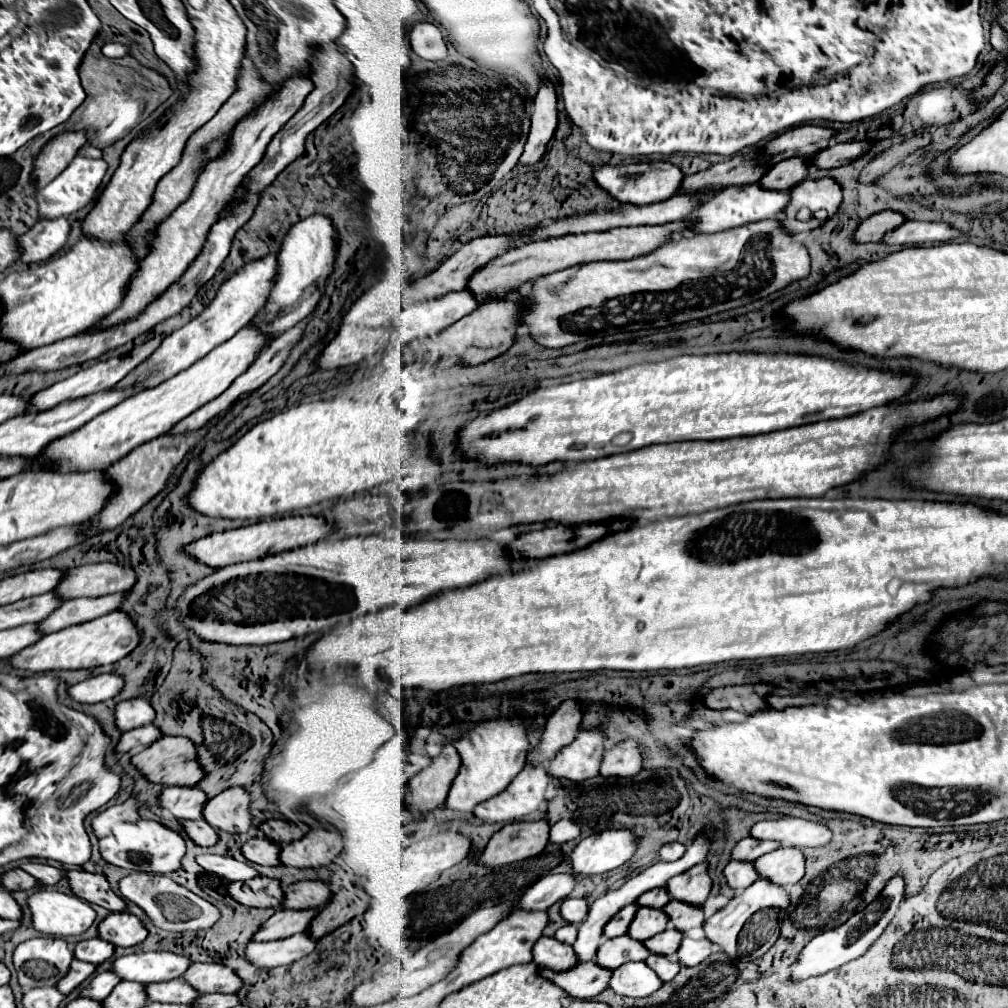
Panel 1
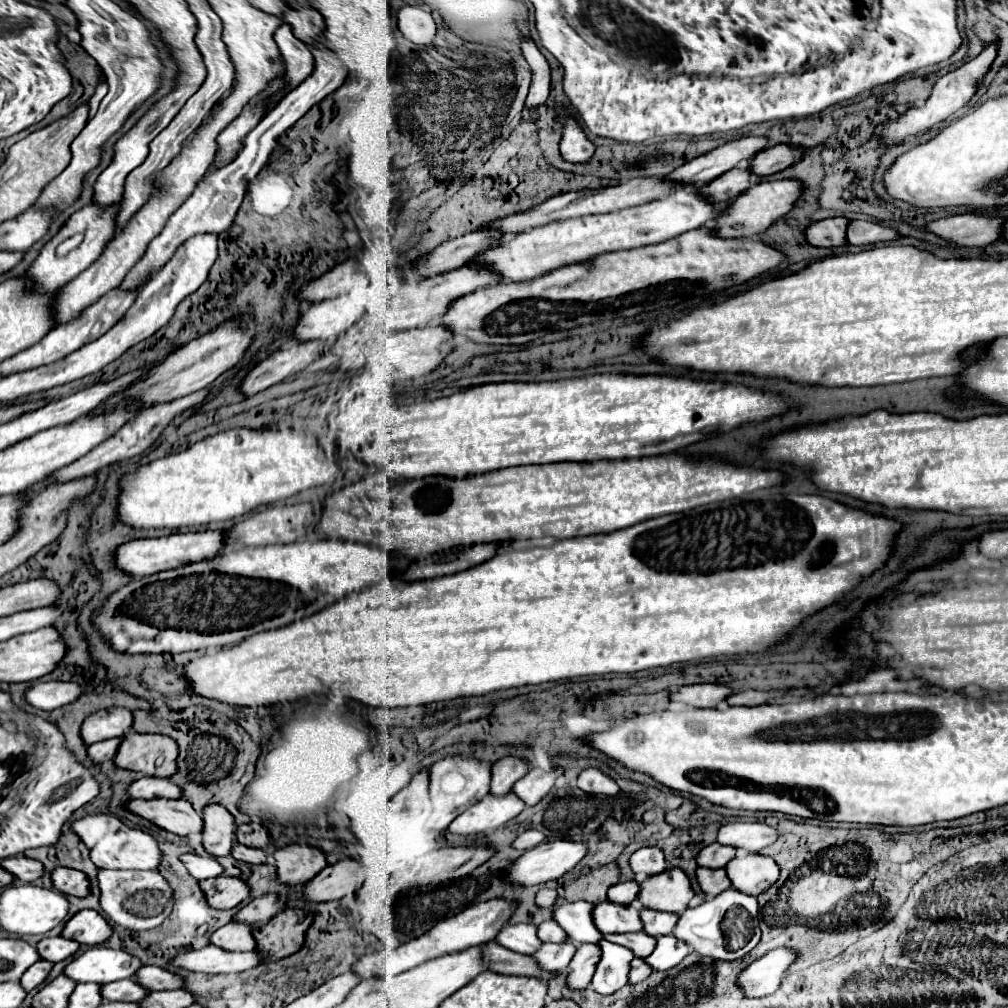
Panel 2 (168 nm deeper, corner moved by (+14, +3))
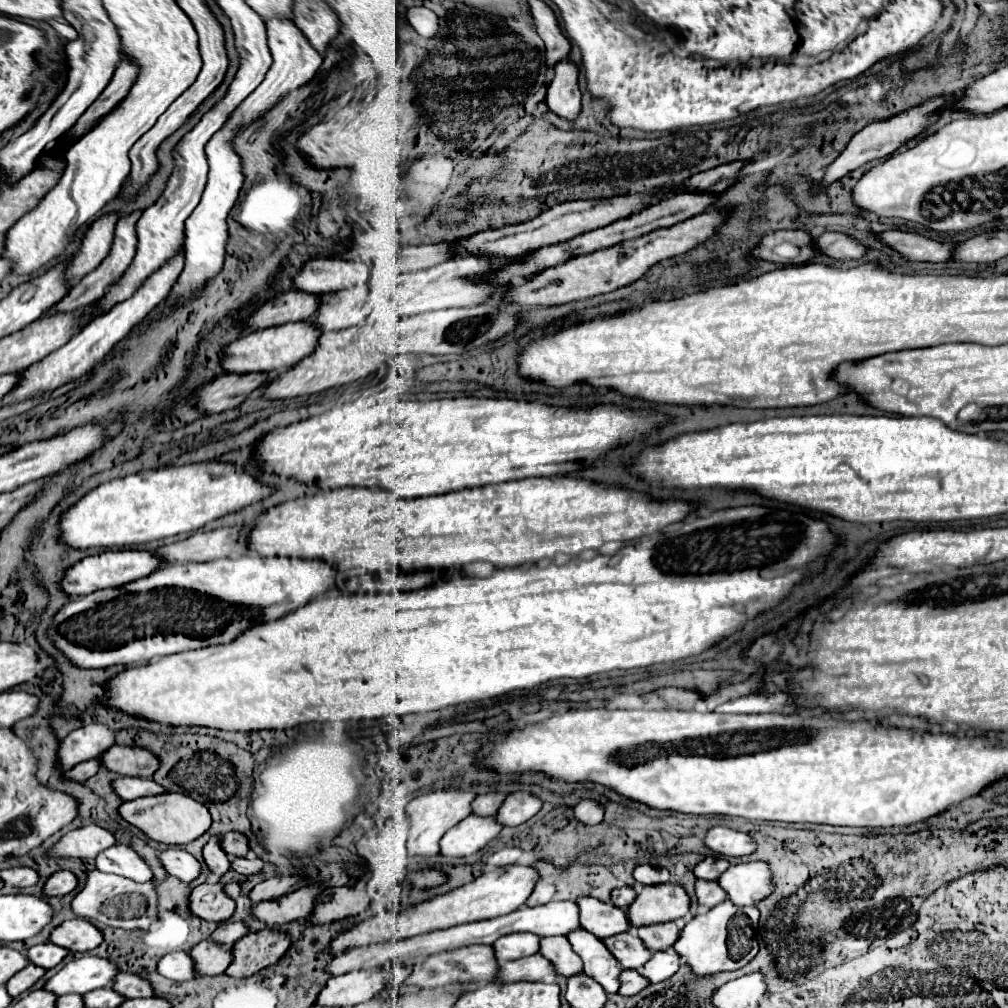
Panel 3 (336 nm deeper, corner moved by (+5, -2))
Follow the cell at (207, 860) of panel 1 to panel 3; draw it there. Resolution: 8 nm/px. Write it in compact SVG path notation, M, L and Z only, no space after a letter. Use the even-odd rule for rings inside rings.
M180 848L162 850L158 854L158 860L160 860L162 868L166 870L166 874L170 874L182 882L192 882L202 870L202 864L194 856L190 856L188 852L184 852Z

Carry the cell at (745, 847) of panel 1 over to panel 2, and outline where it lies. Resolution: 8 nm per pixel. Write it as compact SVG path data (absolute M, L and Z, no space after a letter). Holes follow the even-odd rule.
M711 843L697 855L697 863L699 863L699 867L713 867L713 869L717 869L717 867L725 867L735 855L737 855L737 847Z

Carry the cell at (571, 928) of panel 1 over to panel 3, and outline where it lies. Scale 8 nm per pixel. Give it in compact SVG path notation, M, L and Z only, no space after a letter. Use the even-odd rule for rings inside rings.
M548 936L540 940L540 954L550 960L558 976L576 976L582 974L582 960L570 950L570 944L562 936Z

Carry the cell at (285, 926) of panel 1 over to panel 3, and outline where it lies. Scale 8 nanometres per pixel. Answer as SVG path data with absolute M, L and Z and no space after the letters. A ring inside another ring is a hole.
M208 940L198 942L188 950L188 956L194 960L194 968L198 968L198 976L216 976L226 970L232 962L230 948L220 948L218 944L210 944Z

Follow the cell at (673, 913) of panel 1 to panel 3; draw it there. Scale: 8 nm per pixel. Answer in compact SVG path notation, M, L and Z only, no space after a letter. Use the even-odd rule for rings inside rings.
M670 922L670 924L656 924L656 926L638 928L636 934L646 944L648 950L656 952L656 950L668 950L668 948L672 948L674 942L680 936L680 930L676 928L674 922Z

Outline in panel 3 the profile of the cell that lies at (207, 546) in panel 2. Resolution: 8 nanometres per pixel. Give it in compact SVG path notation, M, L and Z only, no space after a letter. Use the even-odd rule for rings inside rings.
M120 550L120 552L102 552L96 556L86 556L80 562L76 562L74 566L66 568L62 574L62 582L60 588L62 592L74 600L80 596L86 596L90 592L102 590L102 588L118 588L122 584L128 584L132 580L144 578L148 576L152 570L156 570L156 566L160 564L160 560L152 554L152 552L138 552L138 550Z

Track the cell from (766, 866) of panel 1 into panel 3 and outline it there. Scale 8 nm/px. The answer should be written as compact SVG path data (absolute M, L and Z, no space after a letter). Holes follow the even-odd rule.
M748 862L730 866L720 878L718 884L728 894L736 906L758 904L774 890L772 872L762 862Z

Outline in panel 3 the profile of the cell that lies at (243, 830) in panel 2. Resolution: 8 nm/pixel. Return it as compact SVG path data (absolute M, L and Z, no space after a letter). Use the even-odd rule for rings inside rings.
M238 832L222 834L220 842L222 842L222 850L228 856L246 856L246 852L248 852L248 840L246 840L246 836L242 836Z

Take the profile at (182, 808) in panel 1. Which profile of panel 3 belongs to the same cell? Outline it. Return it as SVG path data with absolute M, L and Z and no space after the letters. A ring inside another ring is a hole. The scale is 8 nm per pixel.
M116 778L112 780L112 790L122 800L136 800L142 796L154 796L160 792L166 792L160 784L156 784L152 778Z

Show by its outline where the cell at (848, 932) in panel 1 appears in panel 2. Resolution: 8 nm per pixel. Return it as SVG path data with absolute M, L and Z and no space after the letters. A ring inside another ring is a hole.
M777 947L763 955L761 959L753 961L745 971L739 975L739 983L747 997L763 997L771 995L783 983L789 967L797 961L799 953L793 947Z

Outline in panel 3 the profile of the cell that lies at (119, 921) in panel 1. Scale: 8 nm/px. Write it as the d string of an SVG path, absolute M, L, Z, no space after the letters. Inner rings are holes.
M74 918L54 928L48 940L70 952L88 952L102 942L102 932L96 926L92 926L88 920Z

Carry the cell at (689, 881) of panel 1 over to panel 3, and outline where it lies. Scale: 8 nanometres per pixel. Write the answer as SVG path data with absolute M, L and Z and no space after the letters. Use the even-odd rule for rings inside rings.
M658 884L658 886L642 886L634 904L630 904L626 916L630 926L652 926L662 922L672 922L682 918L690 910L690 898L684 888L678 884Z

